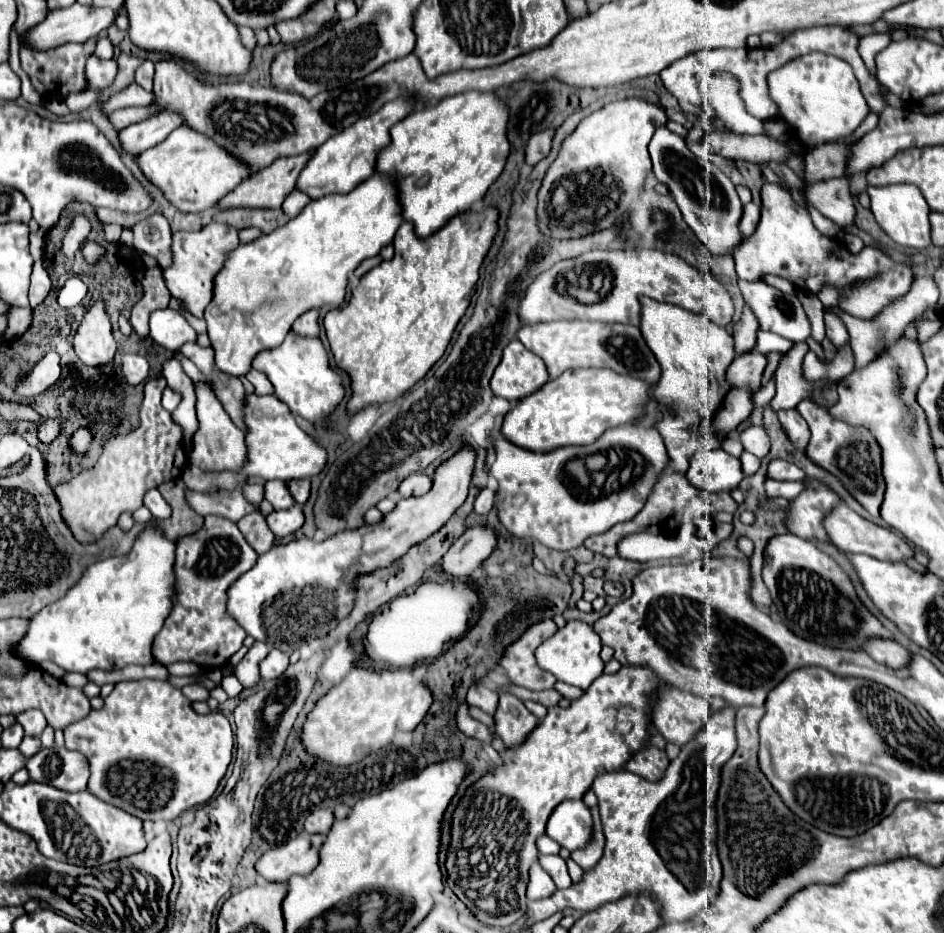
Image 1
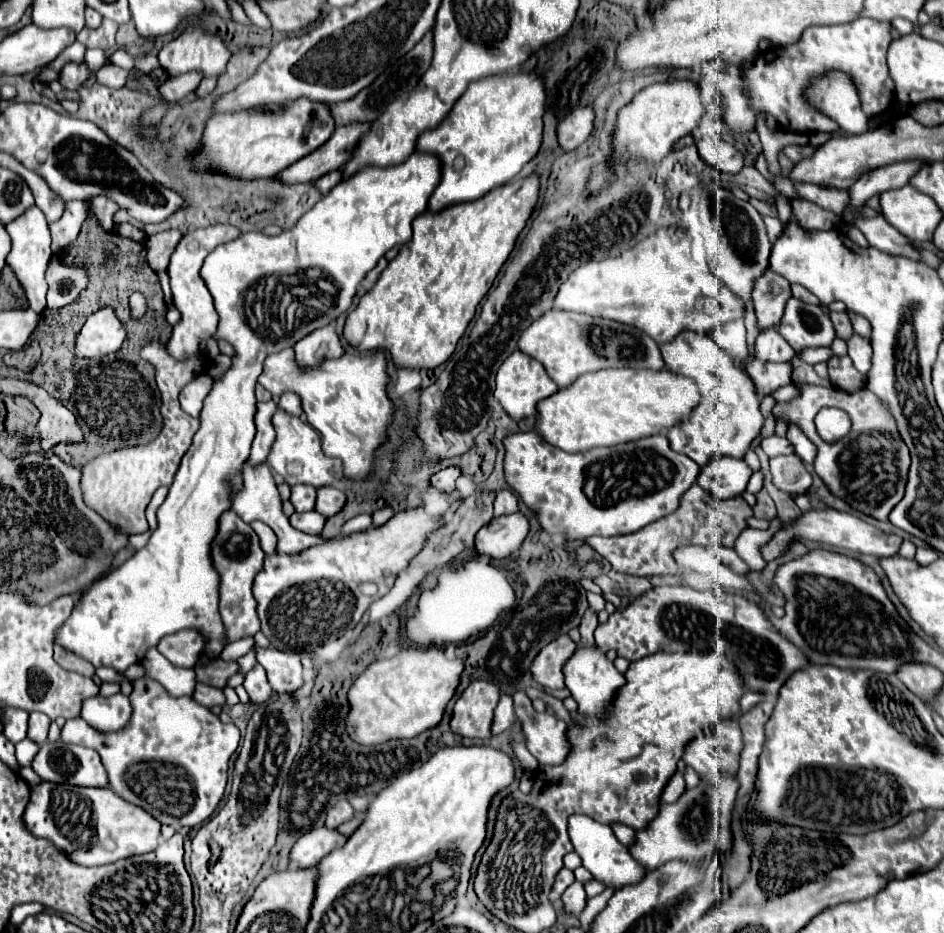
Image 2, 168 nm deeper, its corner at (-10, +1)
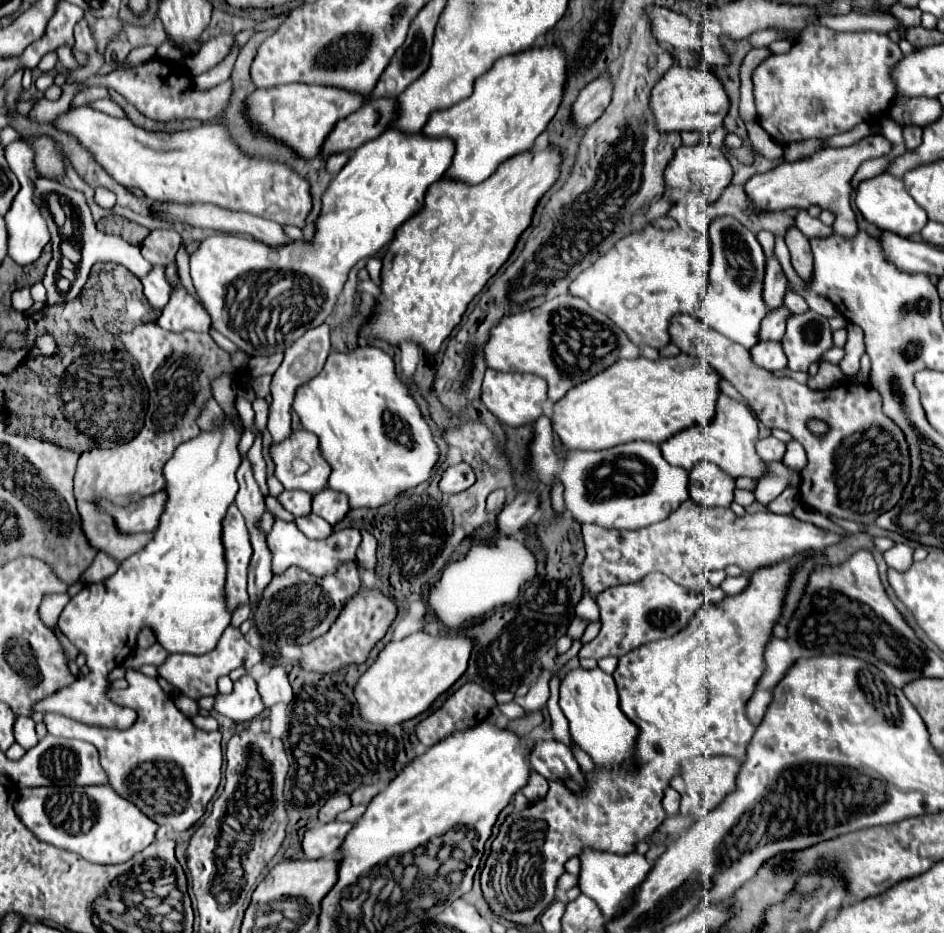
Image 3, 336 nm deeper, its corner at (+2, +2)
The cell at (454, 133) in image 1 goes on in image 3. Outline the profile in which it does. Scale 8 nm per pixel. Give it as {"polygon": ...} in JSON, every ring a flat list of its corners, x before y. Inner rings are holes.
{"polygon":[[556,45,532,47,520,55,498,59,492,71,476,81,474,93,468,99,446,111,434,111,422,129,426,135,444,135,456,141,456,157,446,177,476,185,486,181,502,161,528,151,556,115,564,95,564,83,564,51]]}

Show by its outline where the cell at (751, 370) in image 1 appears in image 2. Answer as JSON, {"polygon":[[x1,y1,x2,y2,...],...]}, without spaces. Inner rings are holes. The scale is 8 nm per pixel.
{"polygon":[[770,328,758,334,752,356,768,362,788,362,794,358,794,348,778,334,776,328]]}

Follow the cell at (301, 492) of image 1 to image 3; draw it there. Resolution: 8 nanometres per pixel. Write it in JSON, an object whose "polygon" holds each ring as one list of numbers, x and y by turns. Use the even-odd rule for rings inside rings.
{"polygon":[[326,487,312,497,312,511,322,519,326,519,330,525,336,525,350,511,348,497,340,491,332,491,330,487]]}

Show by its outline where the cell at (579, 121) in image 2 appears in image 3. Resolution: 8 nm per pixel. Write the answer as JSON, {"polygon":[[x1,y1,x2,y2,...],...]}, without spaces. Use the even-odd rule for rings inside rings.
{"polygon":[[606,73,600,75,600,79,588,83,584,91,580,91,572,107,574,121,582,127,592,125,604,113,604,107,608,107,610,101,612,101,612,77]]}

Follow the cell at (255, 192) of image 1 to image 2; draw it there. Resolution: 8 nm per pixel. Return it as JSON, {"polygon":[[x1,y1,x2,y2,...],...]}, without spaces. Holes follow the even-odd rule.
{"polygon":[[348,124,340,126,326,144,316,148,312,154,300,158,298,162,290,164,282,170,276,180,284,184,306,184,314,182,320,176,338,170,350,156,352,148,356,146,358,138,368,130,368,124]]}

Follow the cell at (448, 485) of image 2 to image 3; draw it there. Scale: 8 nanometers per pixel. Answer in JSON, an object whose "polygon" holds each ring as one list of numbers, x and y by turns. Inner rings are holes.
{"polygon":[[460,463,444,471,442,481,440,481,440,491,454,495,454,493,466,491,468,487,472,487,472,483,476,483,476,475,472,467,468,463]]}

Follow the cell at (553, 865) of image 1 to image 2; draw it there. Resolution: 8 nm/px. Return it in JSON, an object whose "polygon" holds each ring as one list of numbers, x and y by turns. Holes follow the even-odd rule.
{"polygon":[[574,882,566,888,566,892,562,894,562,902,564,902,564,908,570,912,570,914,578,914,580,910,584,910,586,906,586,892,584,892,584,886,582,882]]}

